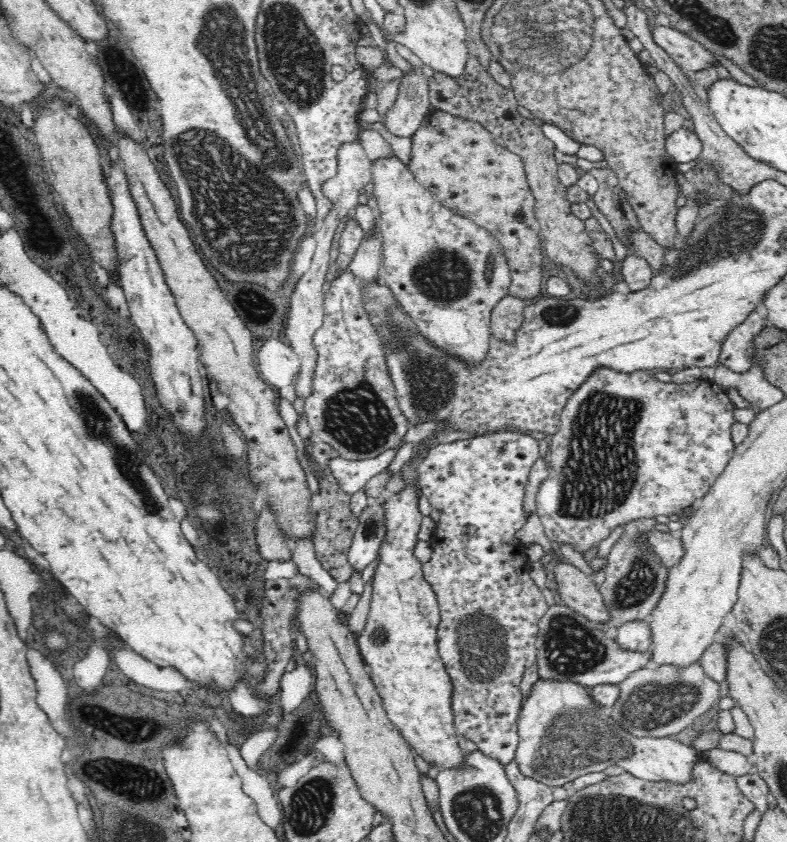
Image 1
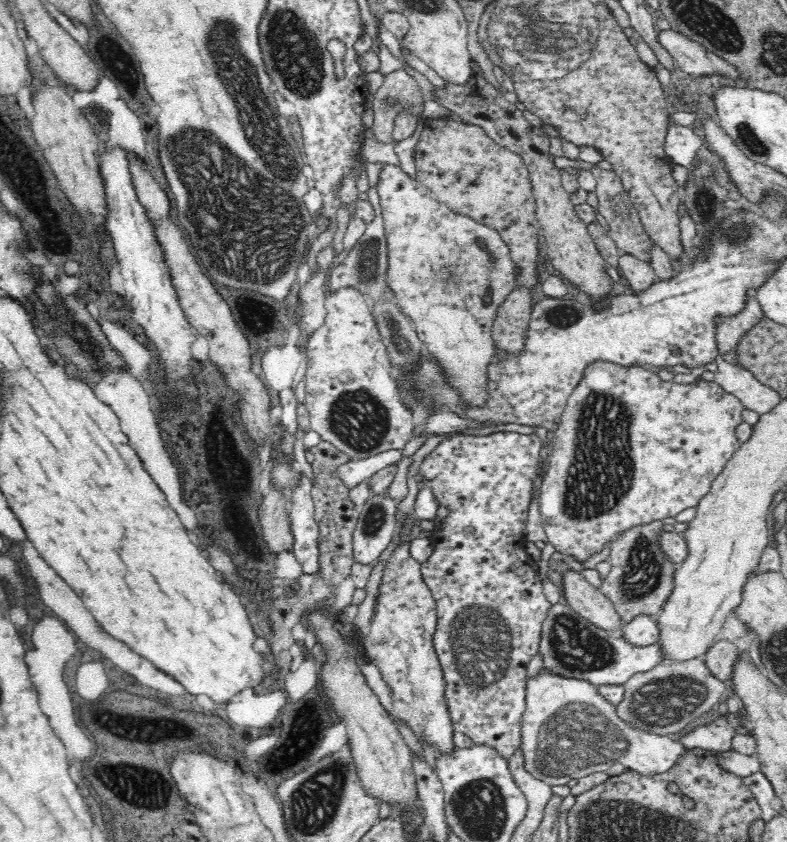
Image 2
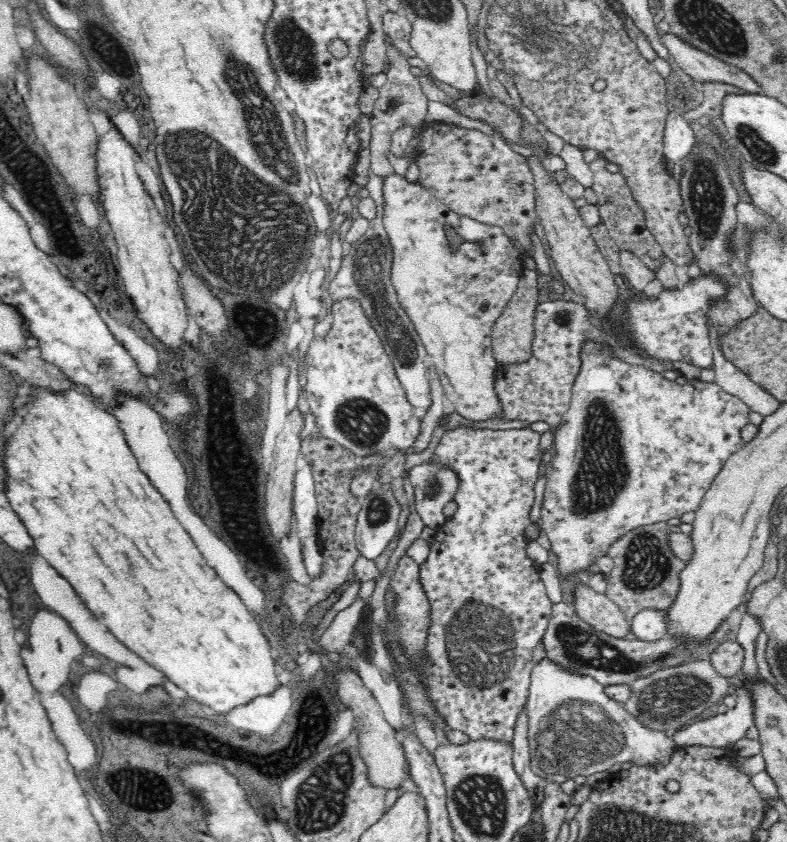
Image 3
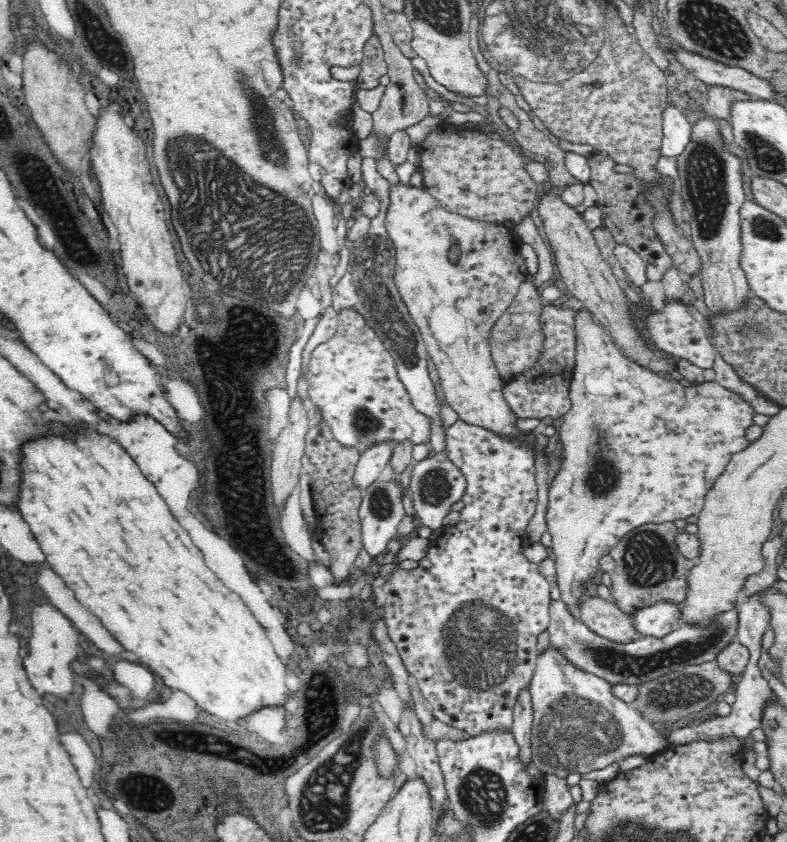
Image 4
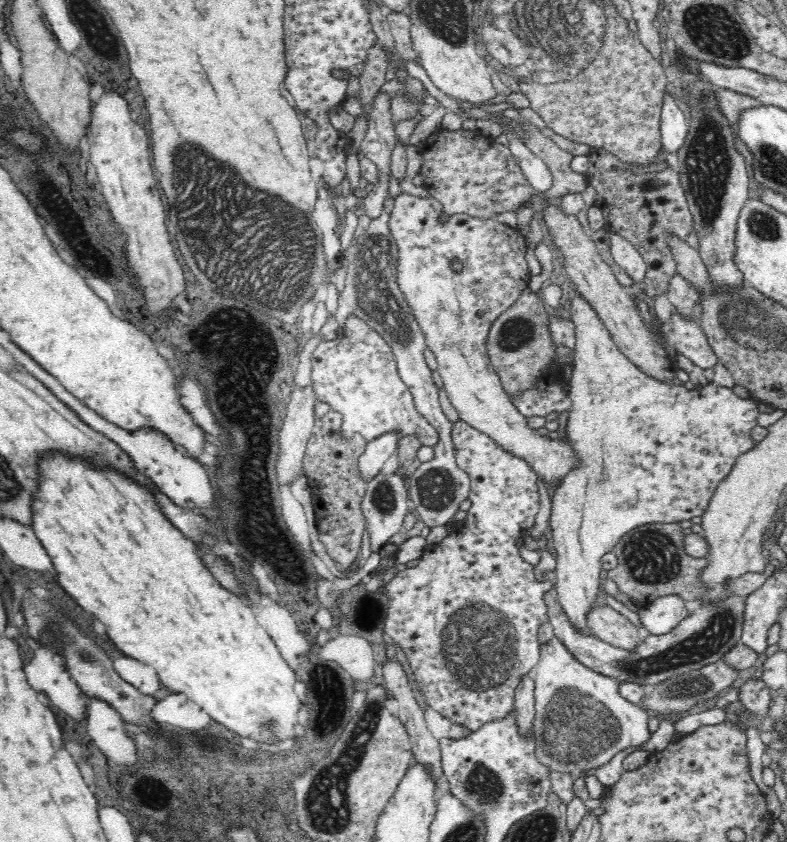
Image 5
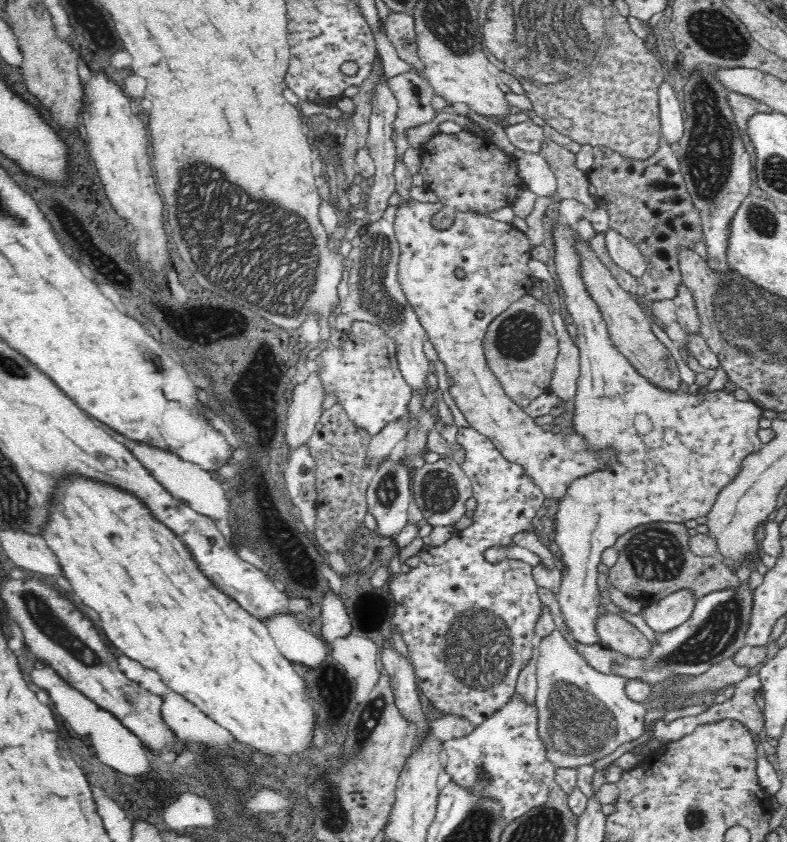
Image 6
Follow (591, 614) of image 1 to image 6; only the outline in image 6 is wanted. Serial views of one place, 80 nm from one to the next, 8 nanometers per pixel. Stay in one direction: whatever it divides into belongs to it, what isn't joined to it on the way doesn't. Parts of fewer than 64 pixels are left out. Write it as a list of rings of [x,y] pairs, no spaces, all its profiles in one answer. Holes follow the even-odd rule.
[[[612,612],[599,614],[596,631],[598,631],[601,643],[626,658],[646,660],[652,654],[652,642],[646,639],[644,633]]]

